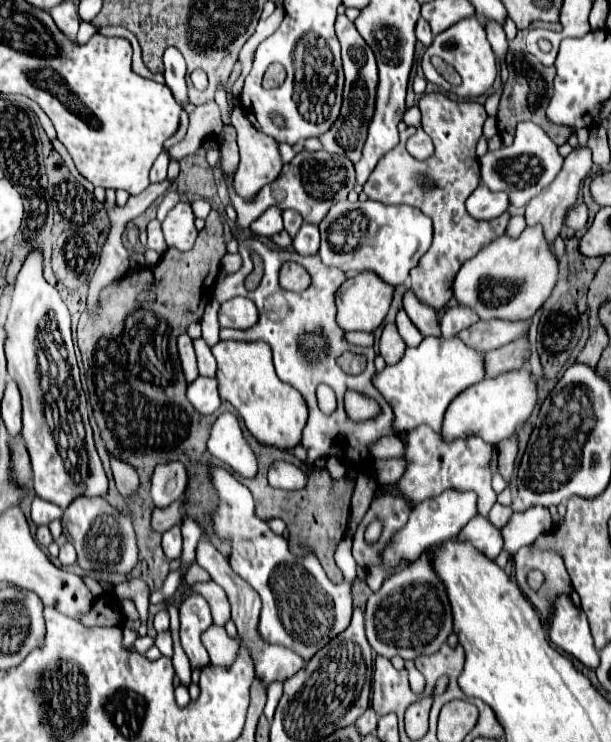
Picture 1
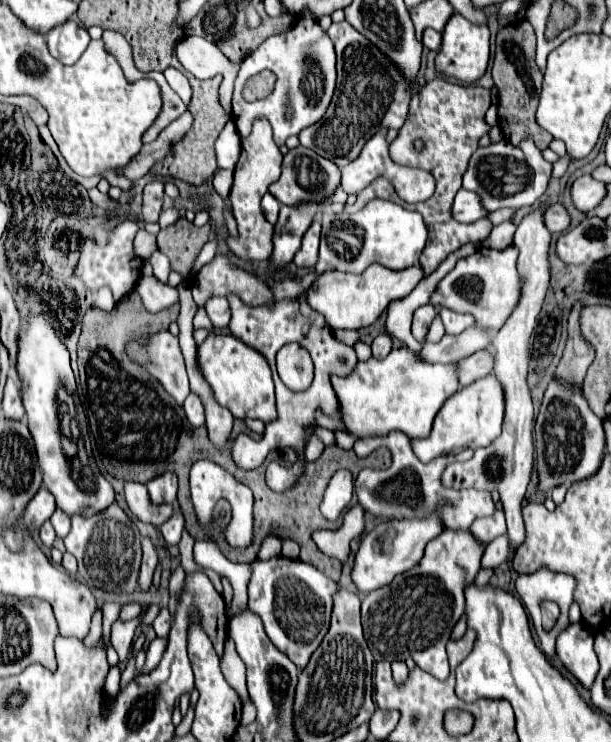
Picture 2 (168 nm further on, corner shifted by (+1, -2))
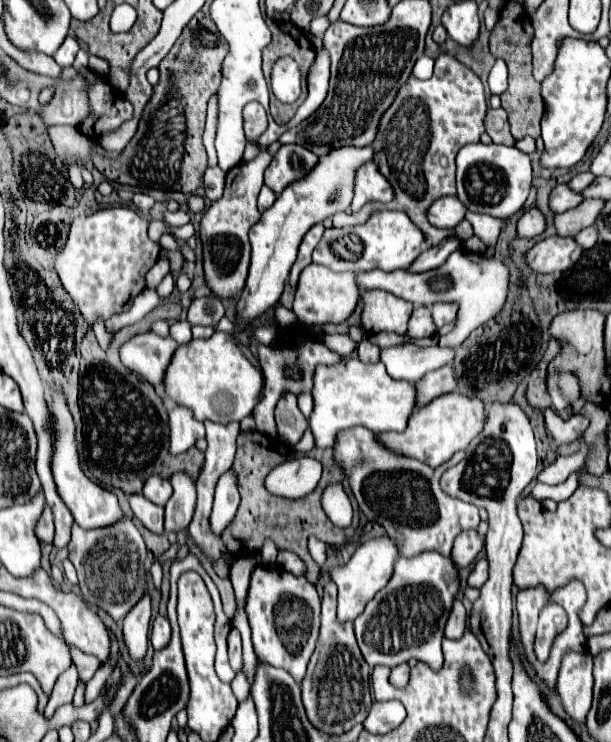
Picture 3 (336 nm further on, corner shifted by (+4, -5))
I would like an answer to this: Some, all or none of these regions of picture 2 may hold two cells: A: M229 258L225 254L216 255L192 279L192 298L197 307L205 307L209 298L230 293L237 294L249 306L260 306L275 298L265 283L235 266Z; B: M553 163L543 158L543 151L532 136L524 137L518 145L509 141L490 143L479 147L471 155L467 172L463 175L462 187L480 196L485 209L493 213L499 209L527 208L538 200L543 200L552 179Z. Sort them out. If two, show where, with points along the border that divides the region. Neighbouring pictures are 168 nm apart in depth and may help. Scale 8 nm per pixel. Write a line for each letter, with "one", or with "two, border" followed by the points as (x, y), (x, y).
A: one
B: one

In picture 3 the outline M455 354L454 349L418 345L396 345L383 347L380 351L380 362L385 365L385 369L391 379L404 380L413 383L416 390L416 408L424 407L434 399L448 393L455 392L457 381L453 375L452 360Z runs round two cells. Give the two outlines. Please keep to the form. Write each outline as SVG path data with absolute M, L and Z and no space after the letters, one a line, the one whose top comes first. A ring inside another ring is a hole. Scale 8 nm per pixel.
M396 345L383 347L380 351L380 362L391 379L404 380L410 383L424 378L428 372L452 364L454 349L418 345Z
M452 365L428 372L423 379L413 382L413 386L416 390L416 408L424 407L440 395L455 392L457 381L453 375Z

